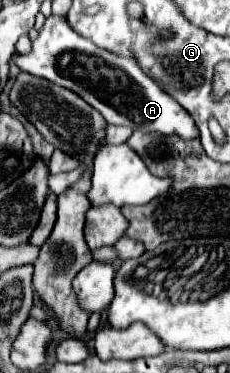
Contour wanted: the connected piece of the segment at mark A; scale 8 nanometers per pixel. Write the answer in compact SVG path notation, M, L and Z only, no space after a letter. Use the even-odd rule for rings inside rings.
M48 16L38 38L32 42L32 52L18 56L16 64L28 74L74 90L92 108L96 108L108 124L130 126L132 130L158 132L164 136L176 134L184 140L198 138L198 128L192 116L148 74L144 74L140 66L132 62L132 58L114 56L108 50L94 46L90 40L74 34L74 30L66 26L66 18Z

